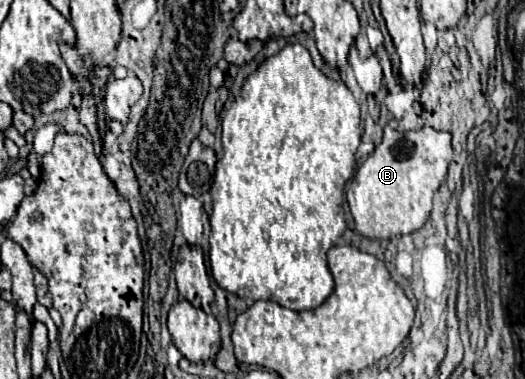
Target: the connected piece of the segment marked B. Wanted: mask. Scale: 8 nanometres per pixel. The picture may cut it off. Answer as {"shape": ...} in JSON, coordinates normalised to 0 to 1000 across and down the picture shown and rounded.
{"shape":[[[739,330],[731,335],[731,367],[686,435],[670,483],[659,496],[659,528],[665,549],[670,546],[667,559],[682,615],[709,631],[743,631],[747,620],[754,625],[770,615],[777,573],[781,609],[800,604],[815,583],[827,509],[850,472],[850,451],[861,425],[857,367],[861,356],[853,346],[830,346],[823,335],[773,351],[762,351]]]}

